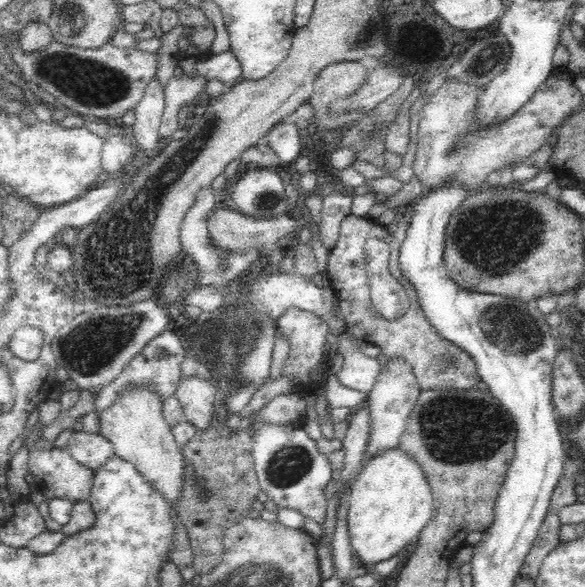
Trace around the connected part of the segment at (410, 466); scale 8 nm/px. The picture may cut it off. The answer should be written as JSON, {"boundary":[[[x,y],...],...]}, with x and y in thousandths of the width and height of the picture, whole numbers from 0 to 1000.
{"boundary":[[[682,761],[636,777],[600,831],[591,910],[597,910],[598,930],[607,934],[607,947],[624,961],[668,961],[680,940],[718,913],[740,876],[740,859],[737,830],[713,785]]]}

